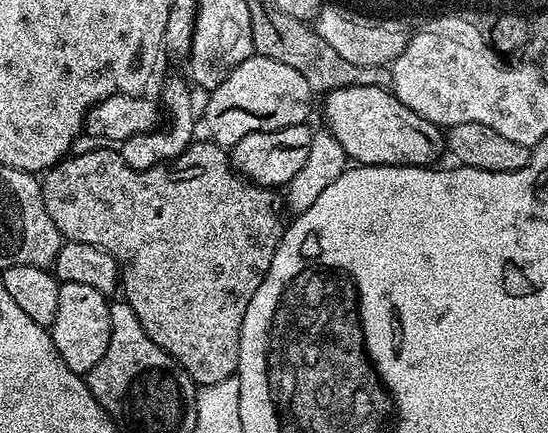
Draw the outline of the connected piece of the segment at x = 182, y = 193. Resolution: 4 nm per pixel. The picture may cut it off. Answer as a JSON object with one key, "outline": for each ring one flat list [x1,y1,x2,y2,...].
{"outline":[[204,140,192,141,187,151,181,156,177,156,173,161,165,163,164,166,154,166,148,170,134,170,125,164,125,160,117,151,100,149,87,151,84,154,72,153,46,171,42,175,41,185,43,188,43,199,45,208,57,224,60,234,69,242,80,242,81,244,93,244,100,246,105,252,109,252,115,257,115,262,119,266,119,285,121,287,122,301,133,308,137,320,141,320,141,328,177,364,191,377,196,387,218,384,226,378,236,377,239,368,239,345,241,344,241,328,245,320,245,312,249,308,249,300,253,300,253,292,261,288,261,280,265,280,265,272,269,272,269,264,273,264,273,256,277,252,279,242,283,238,285,229,285,218,279,215,281,202,275,199,274,189,258,186,243,175,238,174,234,166,231,165,230,153,217,143]]}

